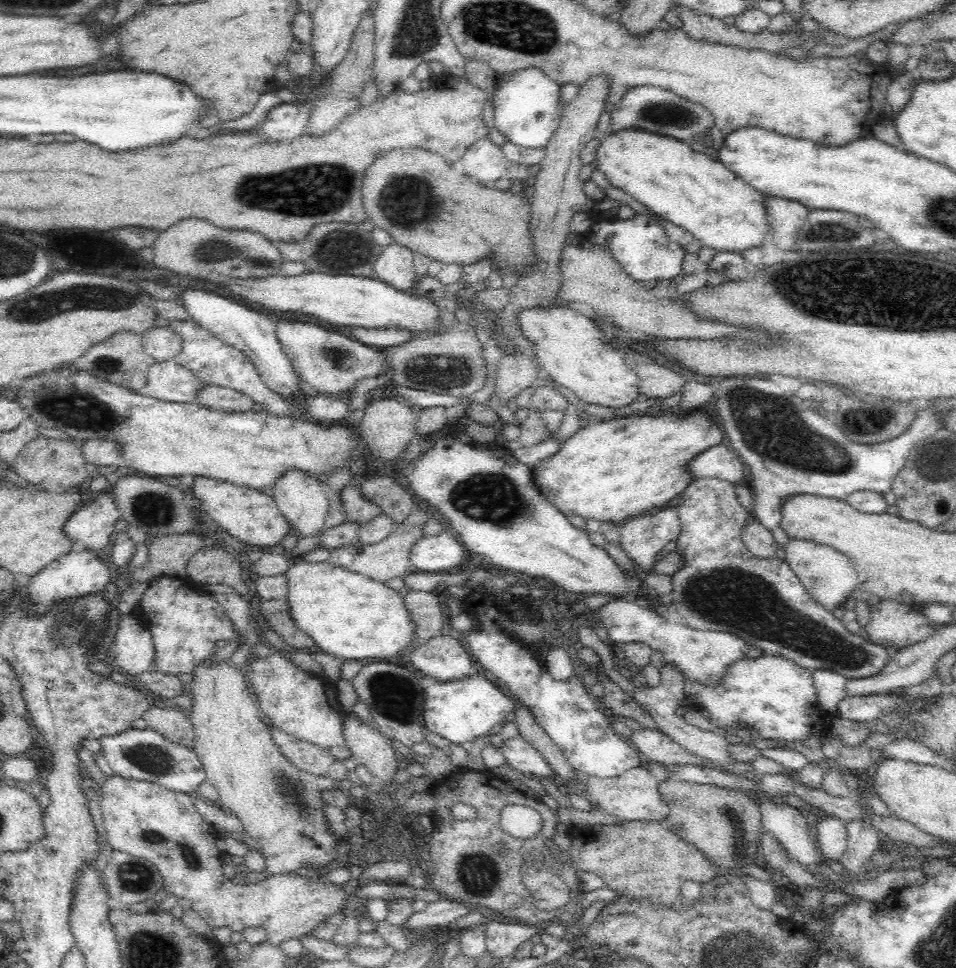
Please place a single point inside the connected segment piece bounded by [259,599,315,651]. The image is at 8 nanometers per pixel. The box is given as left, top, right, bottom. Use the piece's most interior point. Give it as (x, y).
(276, 613)

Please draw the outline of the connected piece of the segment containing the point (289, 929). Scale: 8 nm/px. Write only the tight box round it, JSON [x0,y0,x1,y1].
[99,774,347,946]

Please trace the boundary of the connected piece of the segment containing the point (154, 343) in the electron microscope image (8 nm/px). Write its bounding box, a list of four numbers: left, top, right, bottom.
[141,328,182,362]

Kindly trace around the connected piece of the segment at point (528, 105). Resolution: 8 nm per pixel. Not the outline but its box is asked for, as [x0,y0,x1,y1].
[493,68,564,148]

